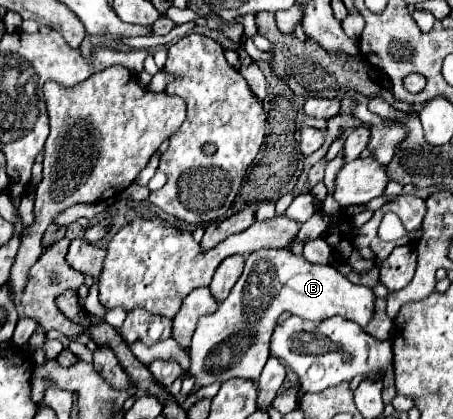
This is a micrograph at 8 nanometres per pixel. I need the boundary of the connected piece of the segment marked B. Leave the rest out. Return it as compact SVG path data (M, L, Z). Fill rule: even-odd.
M285 248L257 250L245 258L241 278L233 286L231 294L219 304L217 312L199 318L189 346L191 366L187 374L195 378L197 386L227 382L235 376L257 380L269 358L273 326L283 312L297 314L307 320L343 316L359 326L367 326L375 314L375 300L377 296L371 288L349 282L333 266L311 264L303 256L295 256Z

